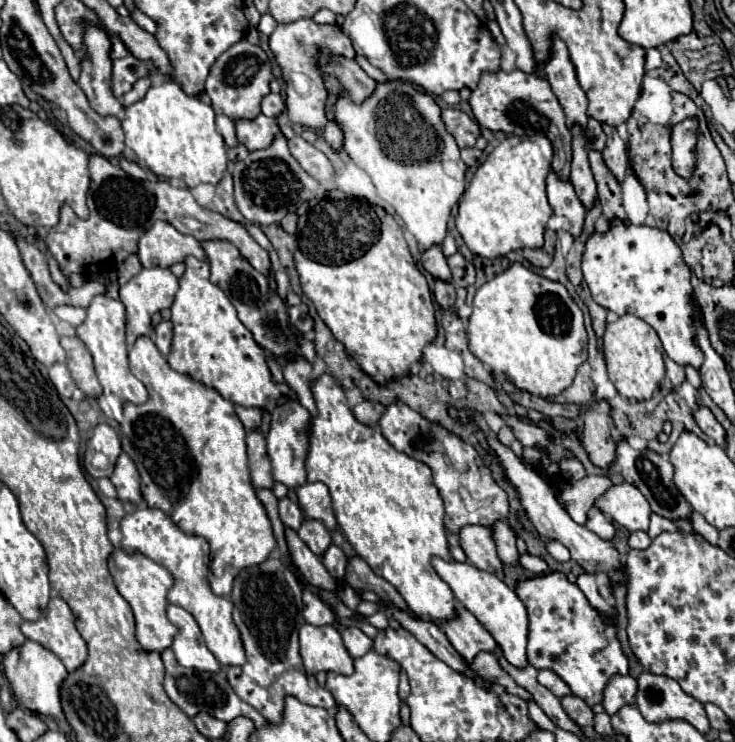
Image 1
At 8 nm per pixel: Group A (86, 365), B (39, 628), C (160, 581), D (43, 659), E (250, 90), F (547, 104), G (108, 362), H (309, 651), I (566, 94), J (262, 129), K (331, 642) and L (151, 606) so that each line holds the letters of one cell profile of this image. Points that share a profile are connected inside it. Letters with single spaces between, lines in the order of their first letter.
A
B
C L
D
E
F
G
H K
I
J

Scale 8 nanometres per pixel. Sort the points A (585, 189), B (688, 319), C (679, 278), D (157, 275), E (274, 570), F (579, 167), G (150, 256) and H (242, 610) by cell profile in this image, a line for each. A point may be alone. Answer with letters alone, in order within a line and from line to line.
A F
B C
D
E H
G

